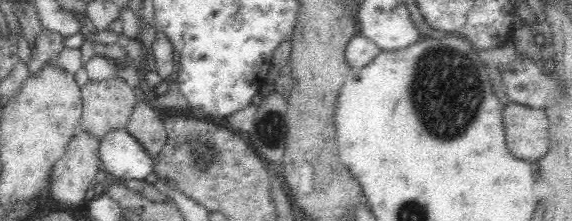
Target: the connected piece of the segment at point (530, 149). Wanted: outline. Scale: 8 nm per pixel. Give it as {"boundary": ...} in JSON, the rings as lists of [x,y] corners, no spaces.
{"boundary":[[[509,101],[502,111],[506,146],[523,161],[538,161],[549,151],[550,133],[546,112]]]}

